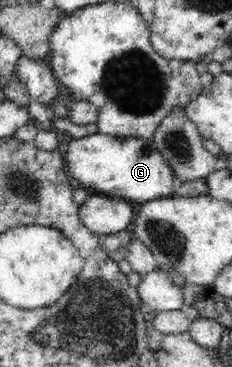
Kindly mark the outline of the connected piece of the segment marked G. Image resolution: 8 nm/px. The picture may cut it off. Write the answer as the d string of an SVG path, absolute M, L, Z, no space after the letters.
M98 132L73 139L66 149L65 165L71 180L76 179L76 186L86 191L90 187L94 194L112 195L112 198L122 198L136 206L170 196L180 184L151 138L120 138Z

